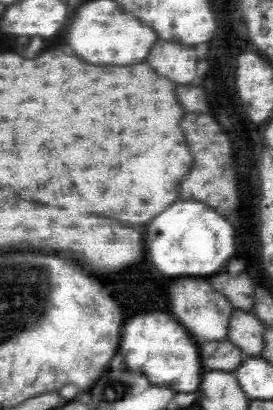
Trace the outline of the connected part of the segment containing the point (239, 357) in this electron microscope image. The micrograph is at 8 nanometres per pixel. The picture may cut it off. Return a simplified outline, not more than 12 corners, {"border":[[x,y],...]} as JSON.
{"border":[[227,339],[203,343],[205,373],[233,372],[245,359]]}

